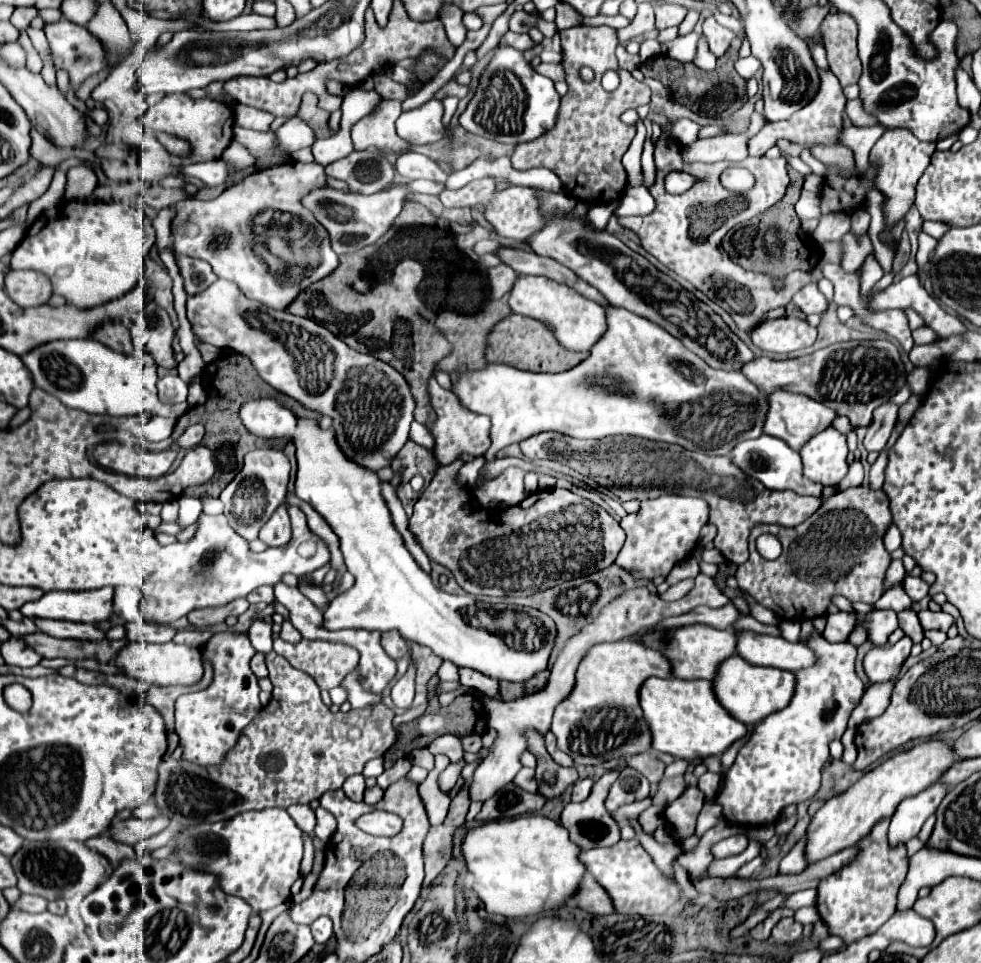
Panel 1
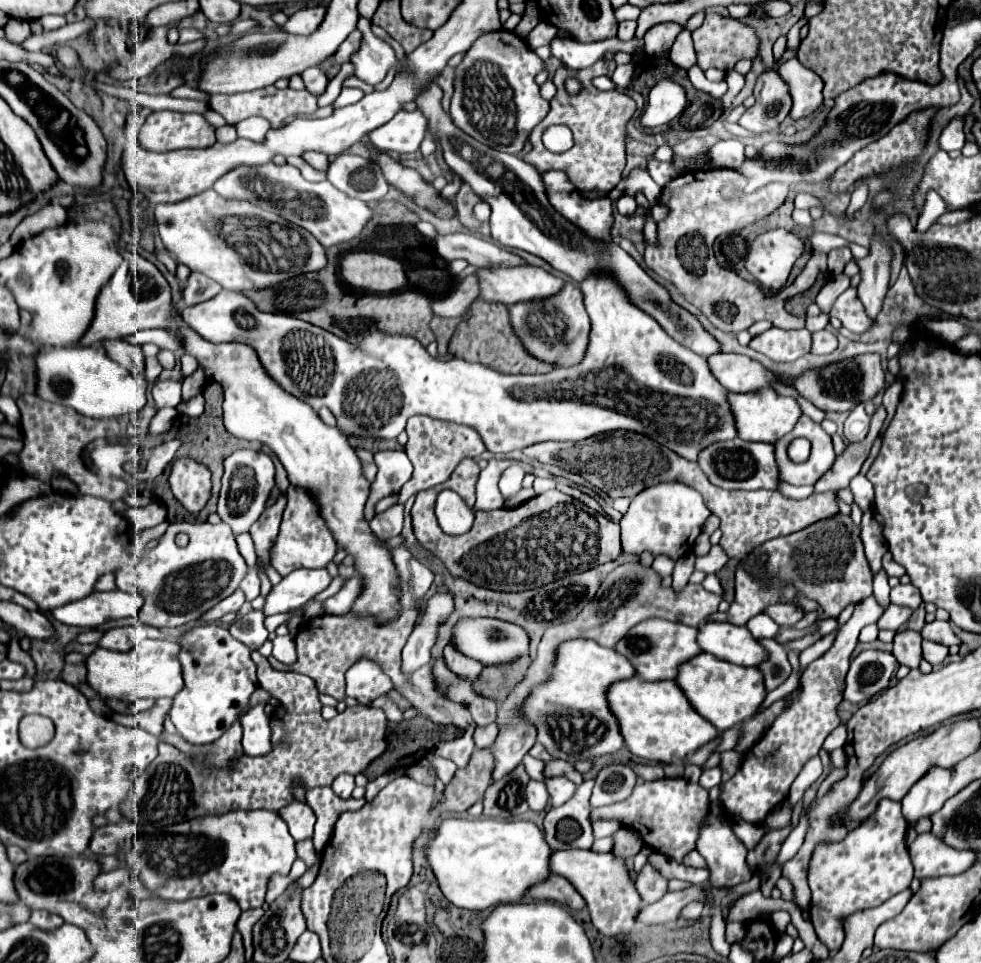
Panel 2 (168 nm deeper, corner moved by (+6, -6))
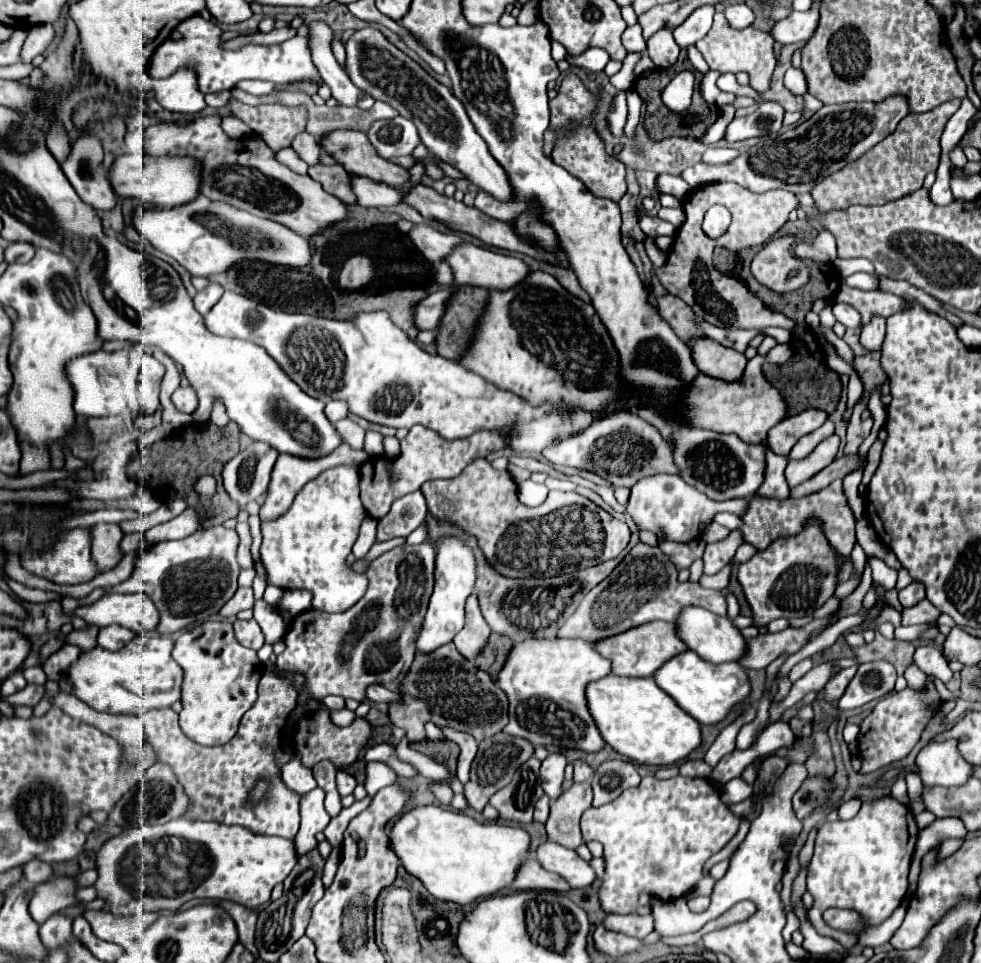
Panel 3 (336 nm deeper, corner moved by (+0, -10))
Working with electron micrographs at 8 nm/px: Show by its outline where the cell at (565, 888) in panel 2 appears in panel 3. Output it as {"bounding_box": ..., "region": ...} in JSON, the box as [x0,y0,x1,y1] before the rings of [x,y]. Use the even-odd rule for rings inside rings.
{"bounding_box":[510,859,570,893],"region":[[[526,859],[522,867],[518,867],[518,875],[510,885],[510,891],[528,891],[528,889],[548,889],[548,891],[562,891],[566,893],[570,887],[568,883],[550,871],[544,871],[536,859]]]}

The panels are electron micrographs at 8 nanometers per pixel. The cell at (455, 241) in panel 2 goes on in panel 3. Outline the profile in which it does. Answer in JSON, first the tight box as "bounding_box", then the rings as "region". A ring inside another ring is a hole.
{"bounding_box":[408,223,462,261],"region":[[[416,223],[408,237],[428,261],[440,261],[442,257],[450,255],[452,249],[462,241],[458,233],[442,233],[428,223]]]}

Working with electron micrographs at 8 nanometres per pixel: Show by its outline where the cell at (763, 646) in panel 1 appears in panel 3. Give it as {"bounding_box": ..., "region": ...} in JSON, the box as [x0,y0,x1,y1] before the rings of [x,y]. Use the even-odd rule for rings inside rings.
{"bounding_box":[674,607,746,663],"region":[[[686,607],[686,611],[682,611],[674,625],[682,643],[686,643],[690,651],[696,651],[708,663],[738,661],[746,653],[746,639],[740,635],[738,627],[734,627],[734,623],[728,617],[718,617],[702,607]]]}

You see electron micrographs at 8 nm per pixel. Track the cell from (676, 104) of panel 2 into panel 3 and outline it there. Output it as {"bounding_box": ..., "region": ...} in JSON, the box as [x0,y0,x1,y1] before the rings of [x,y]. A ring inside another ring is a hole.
{"bounding_box":[662,70,694,113],"region":[[[683,70],[668,83],[668,87],[662,93],[662,101],[670,111],[682,113],[690,107],[694,92],[694,80],[694,74],[691,71]]]}

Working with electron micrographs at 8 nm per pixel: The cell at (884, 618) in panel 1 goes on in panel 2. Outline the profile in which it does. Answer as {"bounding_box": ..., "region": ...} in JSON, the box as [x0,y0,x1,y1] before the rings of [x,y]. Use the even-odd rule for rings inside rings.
{"bounding_box":[878,605,912,631],"region":[[[888,605],[888,609],[884,611],[884,615],[878,619],[878,629],[892,629],[892,631],[898,631],[906,619],[912,615],[910,609],[906,607],[896,607],[896,605]]]}

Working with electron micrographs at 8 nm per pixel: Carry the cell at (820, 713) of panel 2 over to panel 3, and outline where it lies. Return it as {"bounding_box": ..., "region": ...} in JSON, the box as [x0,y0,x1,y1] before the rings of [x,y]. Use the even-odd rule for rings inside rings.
{"bounding_box":[824,667,856,701],"region":[[[856,667],[842,669],[842,671],[832,679],[832,681],[828,681],[828,683],[826,683],[826,687],[824,687],[826,699],[828,699],[828,701],[836,701],[836,699],[840,699],[840,697],[842,697],[842,693],[846,691],[848,683],[852,681],[854,673],[856,673]]]}

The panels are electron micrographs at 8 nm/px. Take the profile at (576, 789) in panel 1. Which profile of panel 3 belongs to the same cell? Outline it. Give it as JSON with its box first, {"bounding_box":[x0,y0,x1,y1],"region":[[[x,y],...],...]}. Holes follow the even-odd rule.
{"bounding_box":[540,753,566,801],"region":[[[550,753],[540,767],[542,777],[542,789],[544,793],[554,801],[562,795],[562,779],[564,779],[564,767],[566,767],[566,755],[564,753]]]}

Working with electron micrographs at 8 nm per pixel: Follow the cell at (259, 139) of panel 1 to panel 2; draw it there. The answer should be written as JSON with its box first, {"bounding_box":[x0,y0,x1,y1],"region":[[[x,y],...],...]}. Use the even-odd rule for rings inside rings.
{"bounding_box":[216,125,236,143],"region":[[[224,125],[224,127],[216,129],[216,139],[220,143],[232,143],[232,141],[236,141],[236,129],[234,129],[234,125]]]}

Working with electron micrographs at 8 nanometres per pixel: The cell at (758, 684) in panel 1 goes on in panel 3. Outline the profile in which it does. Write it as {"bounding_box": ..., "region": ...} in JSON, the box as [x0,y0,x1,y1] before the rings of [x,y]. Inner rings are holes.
{"bounding_box":[654,651,750,723],"region":[[[684,651],[682,655],[676,655],[674,659],[668,659],[666,665],[662,665],[654,675],[654,683],[670,693],[674,701],[680,703],[680,707],[690,713],[698,723],[718,723],[726,719],[740,703],[744,703],[750,697],[750,685],[748,677],[738,663],[706,663],[700,659],[694,651]]]}

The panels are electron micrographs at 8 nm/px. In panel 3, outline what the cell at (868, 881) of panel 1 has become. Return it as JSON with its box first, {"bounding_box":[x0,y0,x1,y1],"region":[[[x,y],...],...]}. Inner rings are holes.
{"bounding_box":[808,797,918,947],"region":[[[890,797],[874,801],[870,805],[862,805],[858,815],[852,817],[850,821],[824,823],[818,829],[814,855],[812,855],[812,861],[808,867],[808,891],[814,897],[814,905],[808,909],[808,919],[814,925],[814,929],[820,935],[840,941],[844,947],[854,947],[858,943],[858,935],[840,931],[840,929],[832,929],[822,919],[822,913],[826,909],[830,909],[830,907],[852,909],[862,917],[864,925],[878,925],[886,917],[890,917],[894,913],[894,909],[900,907],[900,903],[908,891],[908,869],[910,869],[916,837],[918,837],[918,827],[914,821],[914,813],[908,809],[908,805],[902,805],[900,801],[890,799]]]}

